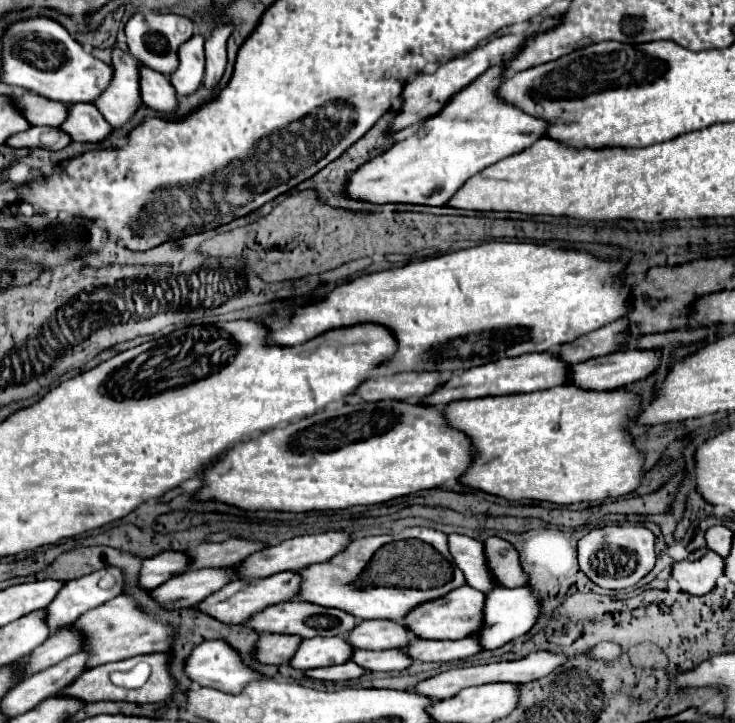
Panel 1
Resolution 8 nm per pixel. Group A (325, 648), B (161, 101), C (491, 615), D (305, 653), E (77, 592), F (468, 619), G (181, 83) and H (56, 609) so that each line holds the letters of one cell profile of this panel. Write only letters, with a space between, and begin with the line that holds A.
A D
B
C
E H
F
G

